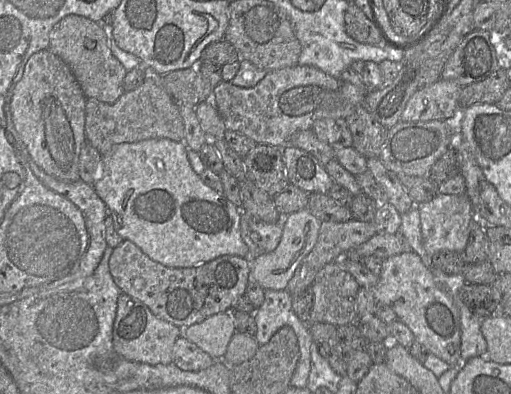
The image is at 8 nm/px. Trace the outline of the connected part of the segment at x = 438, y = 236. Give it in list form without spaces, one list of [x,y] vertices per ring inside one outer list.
[[[438,193],[431,201],[416,205],[420,213],[422,241],[428,255],[433,256],[442,250],[464,252],[471,224],[477,219],[466,193],[457,195]]]

